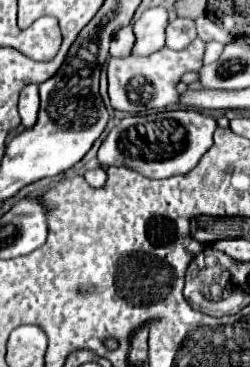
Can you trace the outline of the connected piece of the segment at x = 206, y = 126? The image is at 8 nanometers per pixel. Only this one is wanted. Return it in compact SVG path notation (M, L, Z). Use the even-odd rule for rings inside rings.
M171 110L123 118L103 140L97 160L101 166L127 166L147 178L169 178L193 170L201 156L213 146L217 122L197 110Z

